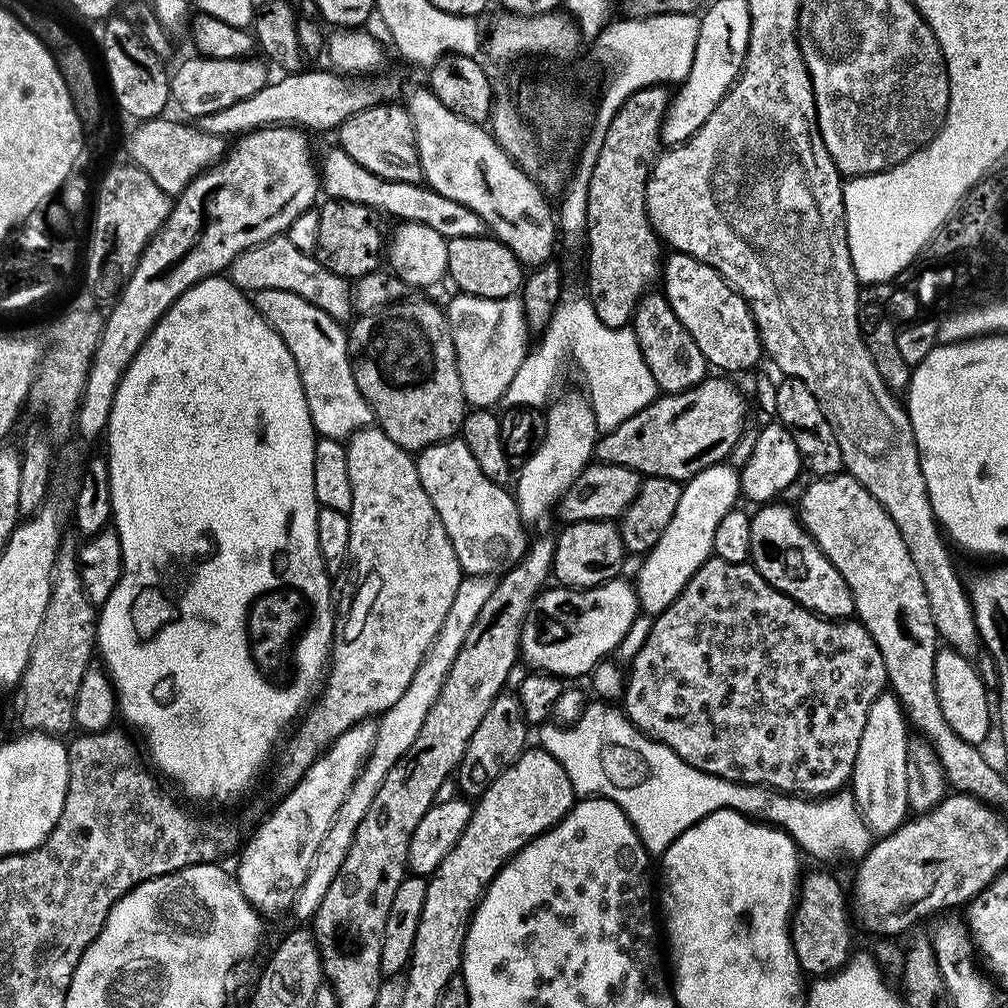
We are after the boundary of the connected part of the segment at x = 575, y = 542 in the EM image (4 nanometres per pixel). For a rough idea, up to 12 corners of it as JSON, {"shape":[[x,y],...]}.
{"shape":[[610,520],[564,524],[555,535],[557,585],[597,588],[626,553]]}

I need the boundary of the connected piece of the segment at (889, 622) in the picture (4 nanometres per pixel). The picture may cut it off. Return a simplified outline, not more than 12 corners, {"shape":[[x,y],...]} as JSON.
{"shape":[[853,475],[801,524],[854,598],[909,725],[951,728],[940,637],[898,526]]}

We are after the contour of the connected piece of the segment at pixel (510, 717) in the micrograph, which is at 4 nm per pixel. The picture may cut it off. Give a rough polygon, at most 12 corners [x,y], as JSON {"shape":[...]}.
{"shape":[[501,692],[456,767],[479,798],[529,747],[519,695]]}

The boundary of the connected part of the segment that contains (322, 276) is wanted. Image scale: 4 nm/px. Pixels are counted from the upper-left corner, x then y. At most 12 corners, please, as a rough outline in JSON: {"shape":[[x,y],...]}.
{"shape":[[286,234],[238,254],[249,294],[290,290],[337,322],[354,316],[350,281]]}

